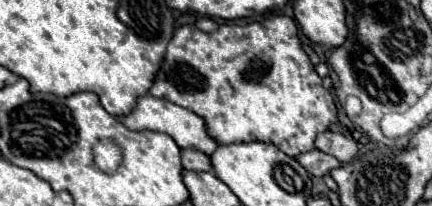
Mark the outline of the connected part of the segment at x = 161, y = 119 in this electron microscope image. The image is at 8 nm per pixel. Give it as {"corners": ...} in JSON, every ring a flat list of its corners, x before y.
{"corners":[[149,94,139,96,135,108,133,108,129,114,117,116,117,120,119,120,121,124,125,124,129,130,155,130,155,132,169,134,181,148,197,148,197,150,201,150,201,152,205,152,205,154,211,154,211,152,217,148,217,142,207,136,203,118,199,118,199,116,193,114,191,110,185,110,185,108,181,108,181,106,169,102,169,100,153,98,153,96,149,96]]}

